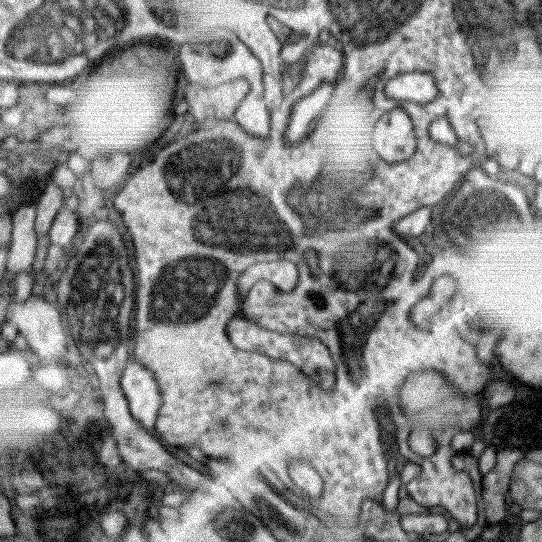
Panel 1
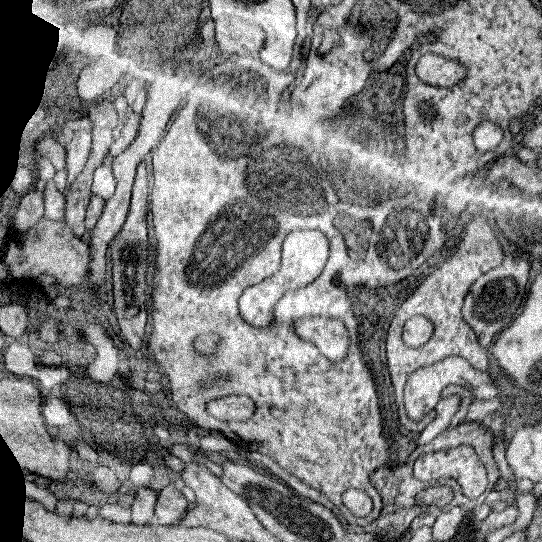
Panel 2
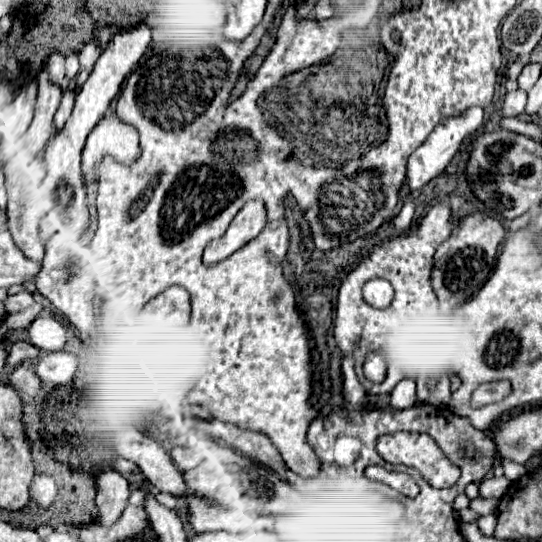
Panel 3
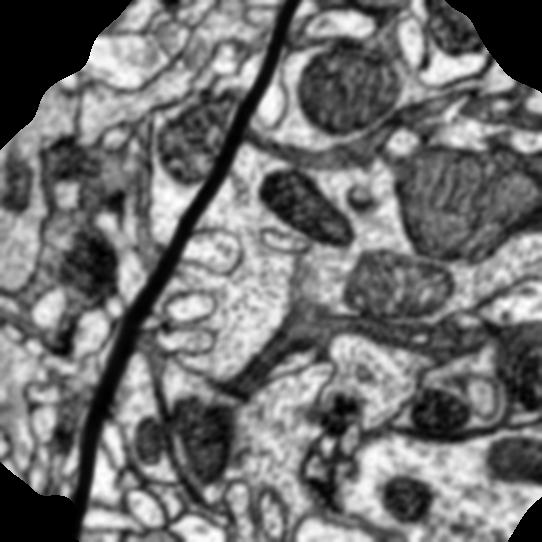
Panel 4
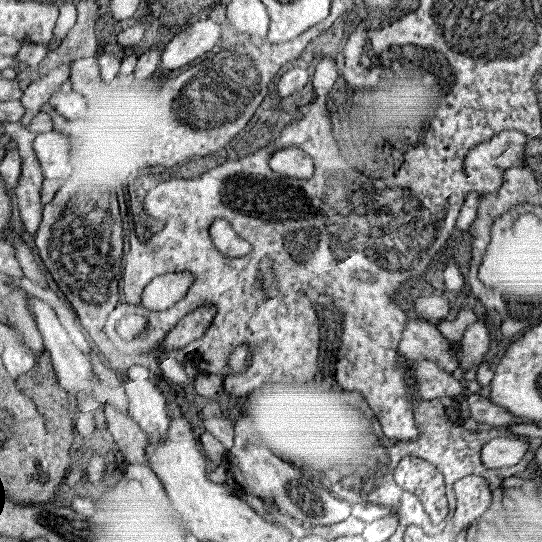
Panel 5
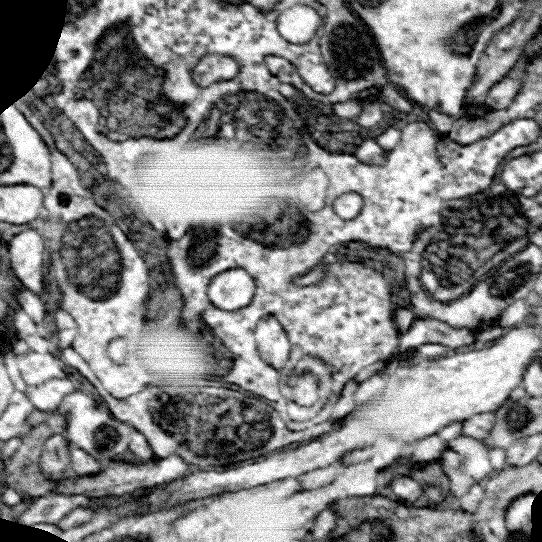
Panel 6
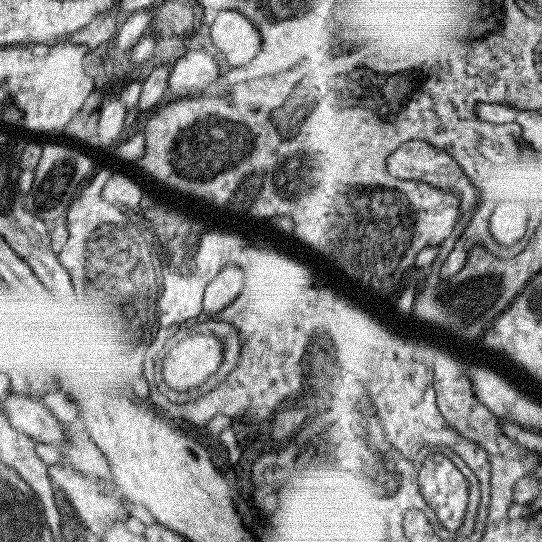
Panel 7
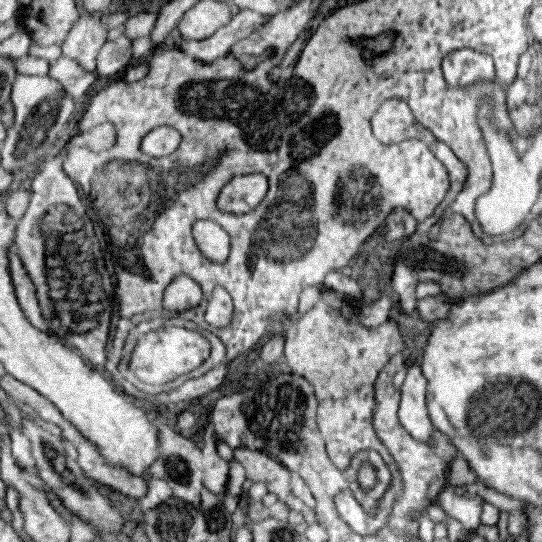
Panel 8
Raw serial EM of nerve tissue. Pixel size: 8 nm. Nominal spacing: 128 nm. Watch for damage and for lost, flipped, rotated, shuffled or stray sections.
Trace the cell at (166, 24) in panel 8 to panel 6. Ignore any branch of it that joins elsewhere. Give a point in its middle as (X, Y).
(30, 302)

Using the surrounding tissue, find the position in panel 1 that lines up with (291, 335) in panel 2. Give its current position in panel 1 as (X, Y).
(272, 348)

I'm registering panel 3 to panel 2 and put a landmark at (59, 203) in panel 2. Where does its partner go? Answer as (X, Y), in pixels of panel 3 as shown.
(12, 227)

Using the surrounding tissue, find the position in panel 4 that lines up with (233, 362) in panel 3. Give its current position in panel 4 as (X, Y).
(230, 320)

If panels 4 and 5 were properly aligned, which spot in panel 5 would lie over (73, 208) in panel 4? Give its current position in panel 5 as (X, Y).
(50, 377)

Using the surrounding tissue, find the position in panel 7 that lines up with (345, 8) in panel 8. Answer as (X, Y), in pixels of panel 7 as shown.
(351, 56)

